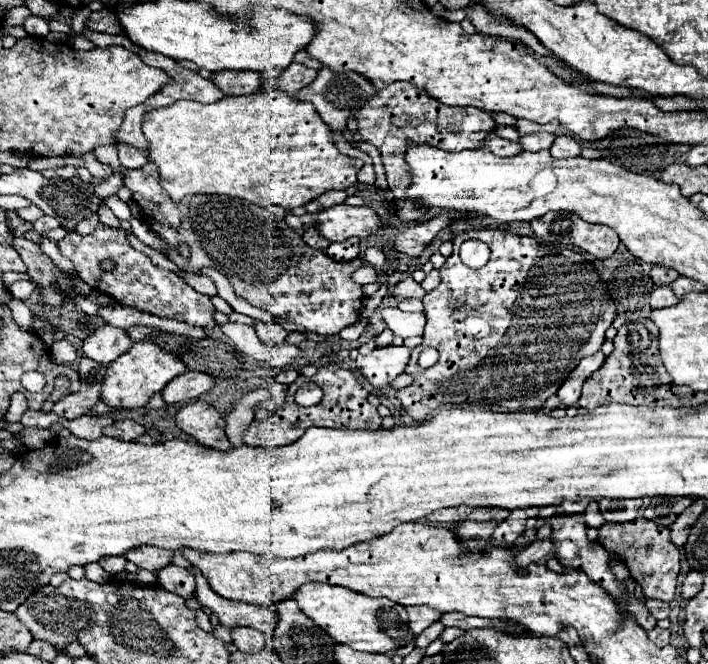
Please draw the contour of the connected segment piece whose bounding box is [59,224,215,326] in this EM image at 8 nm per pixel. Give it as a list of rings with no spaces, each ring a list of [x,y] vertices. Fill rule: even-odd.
[[[99,224],[91,234],[81,236],[77,232],[69,232],[63,240],[59,240],[59,250],[63,256],[67,256],[79,274],[81,280],[85,280],[91,288],[115,298],[117,302],[155,314],[165,318],[175,318],[193,326],[213,326],[213,304],[209,296],[195,292],[189,284],[183,282],[181,276],[169,270],[157,268],[147,254],[131,248],[129,234],[121,228],[111,228],[105,224]],[[103,260],[113,260],[115,270],[105,272],[101,268]]]

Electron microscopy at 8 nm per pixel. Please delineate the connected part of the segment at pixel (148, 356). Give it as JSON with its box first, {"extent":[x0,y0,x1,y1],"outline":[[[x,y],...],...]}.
{"extent":[103,342,187,408],"outline":[[[135,342],[125,354],[109,364],[105,382],[103,382],[103,402],[115,408],[141,408],[149,402],[155,392],[161,392],[175,376],[187,372],[185,362],[177,360],[175,354],[165,354],[157,342]]]}

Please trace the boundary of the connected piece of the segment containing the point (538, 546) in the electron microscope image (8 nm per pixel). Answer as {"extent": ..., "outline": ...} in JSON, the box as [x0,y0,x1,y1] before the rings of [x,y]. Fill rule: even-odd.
{"extent":[517,538,553,566],"outline":[[[543,538],[543,540],[533,540],[533,544],[529,544],[527,548],[523,548],[519,554],[517,554],[517,564],[519,566],[527,566],[531,562],[539,562],[541,558],[549,556],[553,552],[553,544],[549,538]]]}

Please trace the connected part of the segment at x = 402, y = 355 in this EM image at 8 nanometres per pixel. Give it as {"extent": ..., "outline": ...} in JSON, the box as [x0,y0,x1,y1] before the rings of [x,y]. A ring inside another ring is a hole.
{"extent":[357,346,411,388],"outline":[[[383,346],[375,348],[367,356],[357,356],[357,370],[367,378],[367,382],[375,388],[385,388],[393,382],[397,374],[401,374],[409,362],[411,350],[407,346]]]}

